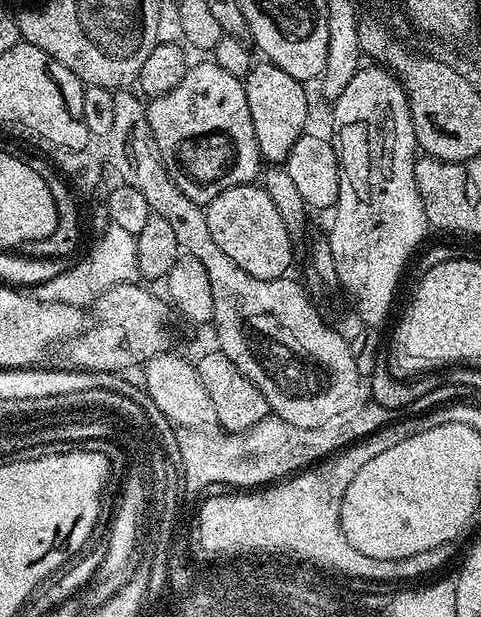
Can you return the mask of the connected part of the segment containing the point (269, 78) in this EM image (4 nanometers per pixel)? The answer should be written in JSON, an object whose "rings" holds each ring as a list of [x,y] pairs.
{"rings":[[[259,61],[252,66],[243,84],[249,101],[249,117],[253,117],[253,133],[257,133],[259,158],[267,165],[286,164],[293,145],[307,127],[307,90],[299,80],[289,77],[275,63]]]}

